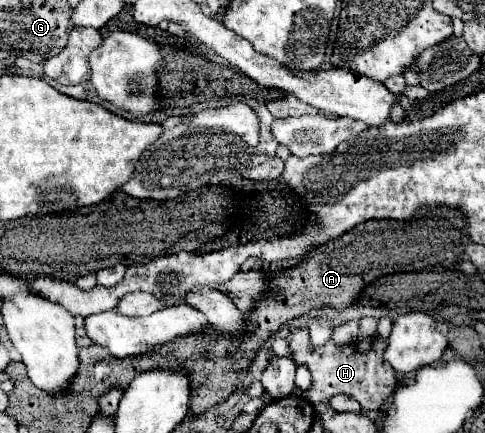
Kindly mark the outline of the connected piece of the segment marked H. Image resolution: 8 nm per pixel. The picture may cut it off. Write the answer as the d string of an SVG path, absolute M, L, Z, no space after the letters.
M301 326L287 336L287 342L295 364L307 366L313 374L313 386L309 392L305 392L305 400L309 400L311 404L317 404L325 398L333 398L335 394L347 394L353 396L363 410L381 410L385 400L397 388L395 370L383 360L383 352L387 348L387 340L383 338L361 342L357 340L349 344L337 344L333 340L327 340L323 346L311 346L309 328Z

